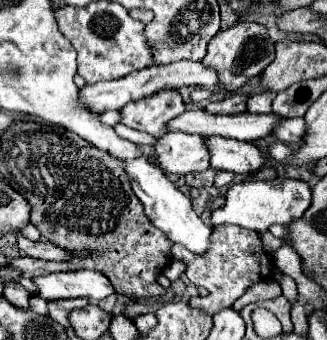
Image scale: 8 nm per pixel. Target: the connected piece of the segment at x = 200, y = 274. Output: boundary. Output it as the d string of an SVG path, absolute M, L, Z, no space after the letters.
M218 226L212 232L212 252L204 258L192 256L192 252L174 244L174 258L186 262L185 274L196 286L204 286L209 293L206 298L190 300L192 308L202 310L208 316L216 316L222 308L234 304L234 300L246 292L246 288L258 280L270 278L274 272L274 260L268 252L260 248L260 238L252 230L244 230L240 226Z

